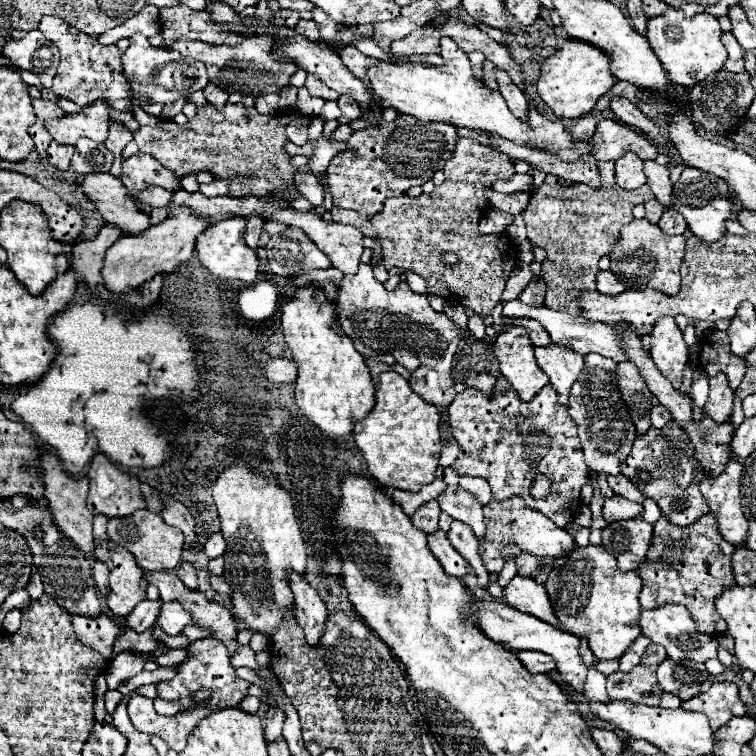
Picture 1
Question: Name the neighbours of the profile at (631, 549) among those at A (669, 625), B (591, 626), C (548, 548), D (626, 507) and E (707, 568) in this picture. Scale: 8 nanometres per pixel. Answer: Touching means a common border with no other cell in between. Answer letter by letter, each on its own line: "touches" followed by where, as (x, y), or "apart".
A: apart
B: touches (616, 560)
C: apart
D: touches (624, 519)
E: touches (648, 548)

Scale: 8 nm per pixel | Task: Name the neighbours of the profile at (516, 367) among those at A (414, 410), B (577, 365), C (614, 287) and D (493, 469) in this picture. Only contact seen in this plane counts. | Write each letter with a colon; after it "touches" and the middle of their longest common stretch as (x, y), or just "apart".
A: apart
B: touches (540, 367)
C: apart
D: touches (516, 391)

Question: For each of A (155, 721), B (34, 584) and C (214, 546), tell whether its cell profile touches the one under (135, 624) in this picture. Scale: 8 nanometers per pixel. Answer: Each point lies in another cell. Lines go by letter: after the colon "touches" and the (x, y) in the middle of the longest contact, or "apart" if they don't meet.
A: apart
B: apart
C: apart

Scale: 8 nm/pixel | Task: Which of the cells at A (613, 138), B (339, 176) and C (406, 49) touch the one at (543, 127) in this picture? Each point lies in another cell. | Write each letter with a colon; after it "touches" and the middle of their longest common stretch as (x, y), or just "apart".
A: touches (592, 146)
B: touches (429, 120)
C: touches (439, 45)

